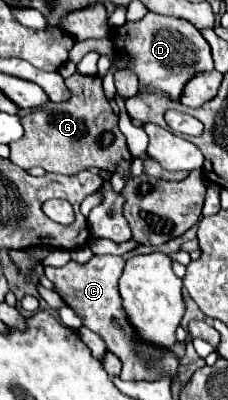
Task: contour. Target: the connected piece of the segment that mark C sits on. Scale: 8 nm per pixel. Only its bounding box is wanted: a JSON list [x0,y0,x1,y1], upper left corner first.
[46,255,178,381]

